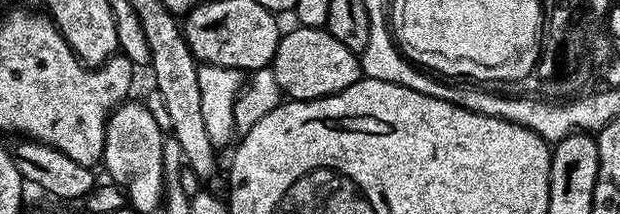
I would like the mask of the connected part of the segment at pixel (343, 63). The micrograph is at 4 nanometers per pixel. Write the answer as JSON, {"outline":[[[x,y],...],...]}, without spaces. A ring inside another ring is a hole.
{"outline":[[[295,26],[281,36],[272,64],[276,81],[283,96],[294,101],[303,99],[322,99],[325,95],[335,95],[348,85],[352,85],[362,75],[359,56],[352,49],[340,45],[320,27]]]}

